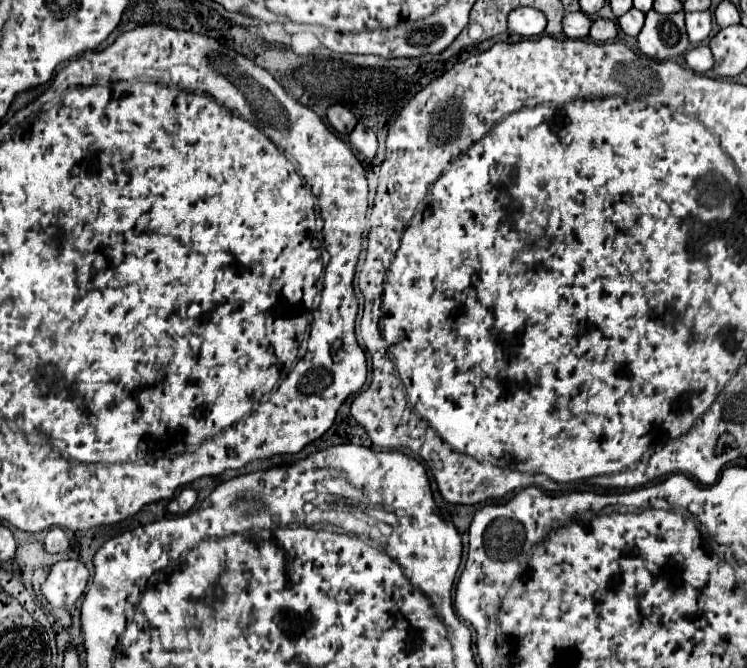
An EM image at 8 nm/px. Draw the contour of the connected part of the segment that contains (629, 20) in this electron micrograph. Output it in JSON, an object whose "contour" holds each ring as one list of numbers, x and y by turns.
{"contour":[[630,8,626,14,622,14,618,18,618,24,620,24,622,32,628,34,628,36,638,36,638,32,642,28,642,22,644,22,644,14,636,8]]}

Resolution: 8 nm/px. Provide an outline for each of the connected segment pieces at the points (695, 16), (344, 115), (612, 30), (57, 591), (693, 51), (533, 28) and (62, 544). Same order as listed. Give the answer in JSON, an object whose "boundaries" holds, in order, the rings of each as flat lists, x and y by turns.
{"boundaries":[[[708,10,686,14,686,30,688,30,688,38,692,44,702,42,712,30,712,14]],[[340,104,330,106,328,112,326,112,326,116,328,116,330,126,332,126,334,130,342,132,342,134,348,134,348,132,356,126,356,118,352,116,352,112,350,112,348,108,340,106]],[[596,18,592,22,592,28,590,28,590,38,596,40,596,42,608,42,608,40,614,40,618,34,616,30,616,24,612,20,604,20,604,18]],[[80,560,56,562,42,584,46,600,56,608,70,608,86,590,88,568]],[[698,44,698,46,694,46,694,48,690,48,686,54,684,54,684,58,686,58,686,64,694,70,694,72,708,72,710,68,712,68,712,64,714,64,714,58,712,58,712,52,710,52,710,48,708,46,704,46,704,44]],[[514,8,508,14,508,32,516,36,538,36,546,28,546,16,534,8]],[[56,526,50,528,46,538,44,538,44,546,46,546,46,552,50,552,50,554,64,552,68,548,68,538,62,532,62,528,56,528]]]}

